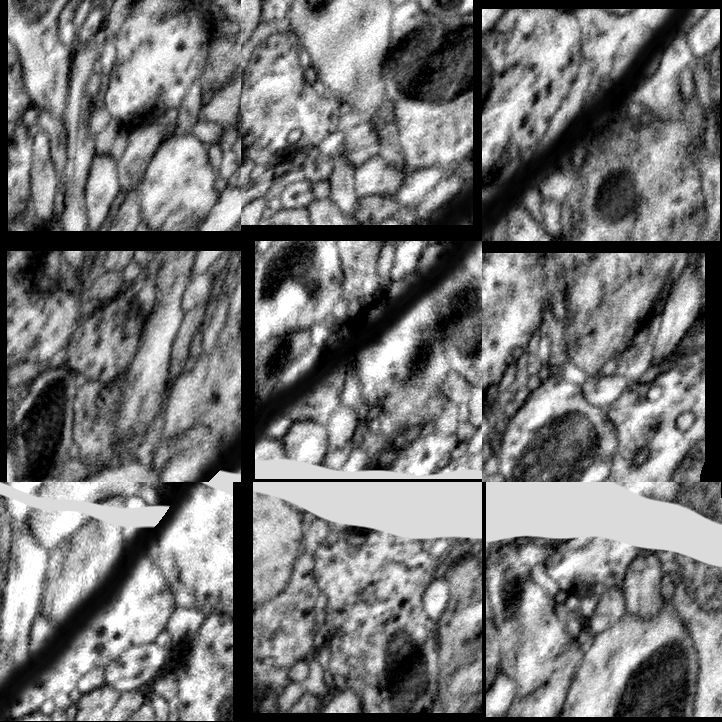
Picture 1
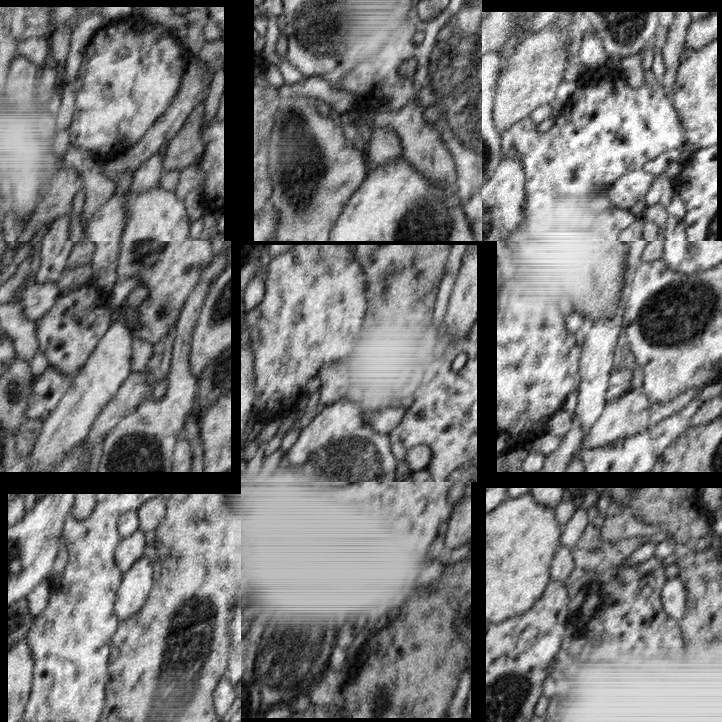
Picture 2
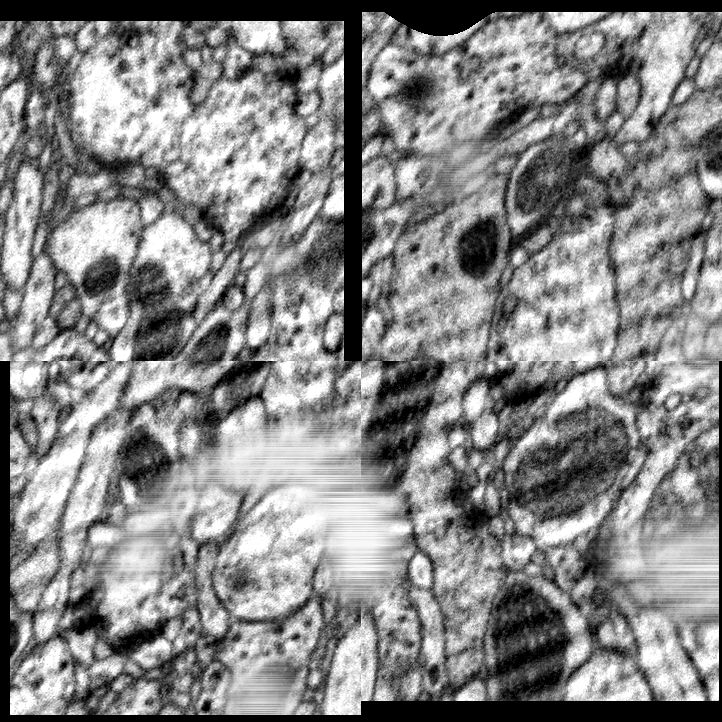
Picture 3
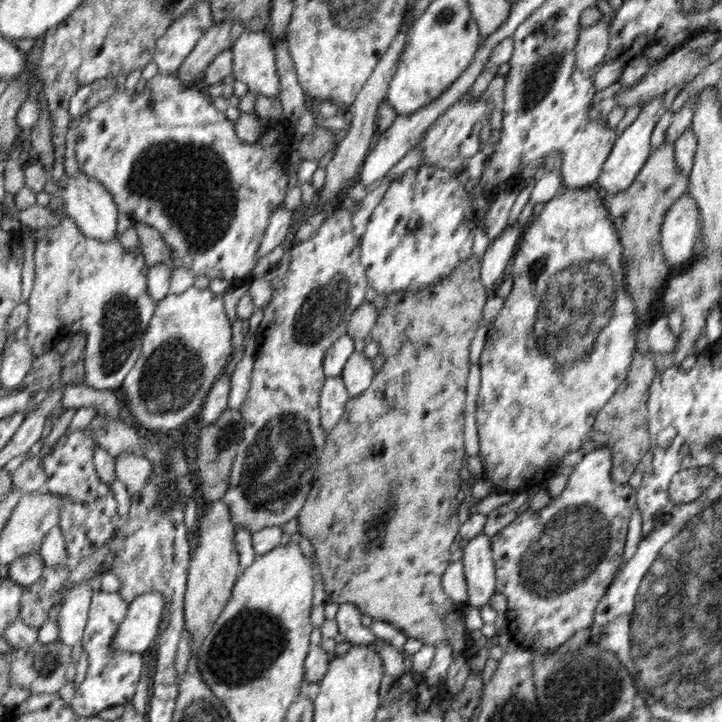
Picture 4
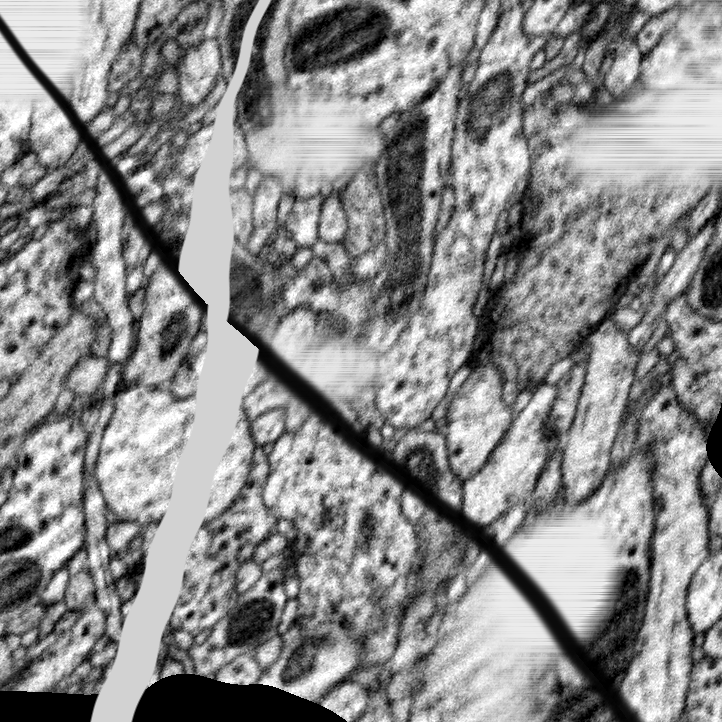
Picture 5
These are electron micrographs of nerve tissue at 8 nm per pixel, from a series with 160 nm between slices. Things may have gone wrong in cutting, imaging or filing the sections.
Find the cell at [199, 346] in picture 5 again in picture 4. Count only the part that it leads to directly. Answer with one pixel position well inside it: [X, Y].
[138, 632]

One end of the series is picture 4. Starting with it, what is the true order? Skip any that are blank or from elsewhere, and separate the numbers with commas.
4, 3, 2, 1, 5

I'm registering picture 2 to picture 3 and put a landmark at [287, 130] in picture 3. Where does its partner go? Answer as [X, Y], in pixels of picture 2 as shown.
[561, 341]

